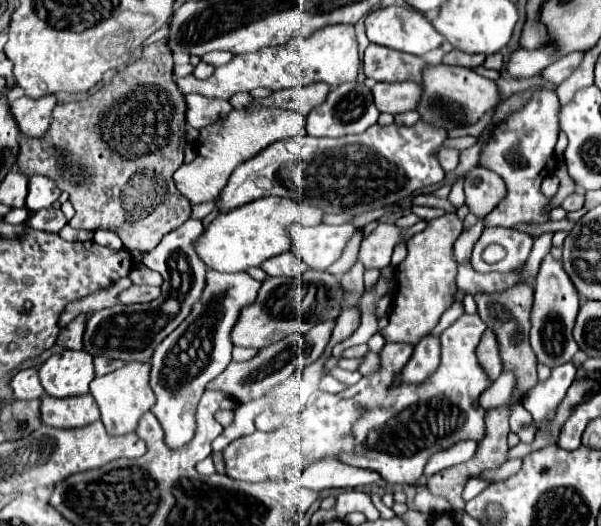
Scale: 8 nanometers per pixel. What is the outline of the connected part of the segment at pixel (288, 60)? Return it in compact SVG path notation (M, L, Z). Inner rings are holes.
M335 24L317 30L311 38L293 38L283 46L267 46L257 52L237 54L231 62L215 68L215 72L205 78L197 80L195 76L185 76L177 80L177 86L183 94L201 94L207 98L231 100L233 94L251 92L255 88L269 88L269 90L285 90L295 86L307 86L313 82L325 82L333 88L355 82L359 74L359 54L357 54L357 40L353 26Z

